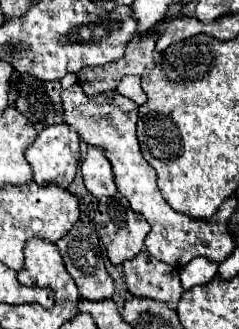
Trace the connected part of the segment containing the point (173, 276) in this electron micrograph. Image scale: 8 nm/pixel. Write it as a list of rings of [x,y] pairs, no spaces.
[[[145,252],[123,264],[127,288],[141,298],[153,298],[167,304],[177,304],[181,298],[181,280],[177,268],[163,264]]]

